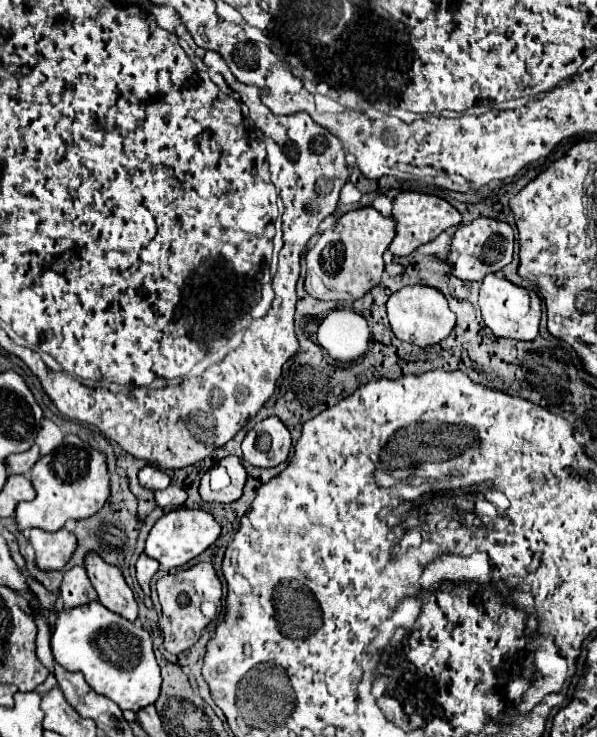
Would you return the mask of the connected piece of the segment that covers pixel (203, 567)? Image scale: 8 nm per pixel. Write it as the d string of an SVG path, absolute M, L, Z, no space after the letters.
M196 563L188 569L170 573L162 579L158 579L156 583L158 587L158 597L160 597L160 605L162 605L162 633L164 633L164 647L168 653L182 653L186 649L190 649L202 635L202 631L206 629L206 625L210 623L210 619L206 619L200 611L204 601L212 601L216 605L220 605L222 599L222 583L220 577L216 575L212 563Z

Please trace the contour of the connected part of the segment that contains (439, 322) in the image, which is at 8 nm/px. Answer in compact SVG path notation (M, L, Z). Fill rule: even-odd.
M408 285L392 293L392 297L386 303L386 309L388 309L388 319L394 335L402 341L408 341L420 347L428 347L446 339L454 329L454 321L456 321L444 293L430 285Z

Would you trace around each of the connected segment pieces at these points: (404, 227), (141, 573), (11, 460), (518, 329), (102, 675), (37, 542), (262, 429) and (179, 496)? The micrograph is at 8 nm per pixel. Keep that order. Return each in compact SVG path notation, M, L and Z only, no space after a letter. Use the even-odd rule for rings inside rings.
M402 191L394 197L392 201L394 209L392 209L392 217L396 221L396 237L390 243L390 251L398 257L406 257L410 255L416 247L430 243L432 239L436 239L442 231L446 231L448 227L460 225L460 213L442 197L436 195L426 195L426 193L418 193L418 191Z
M142 553L136 561L136 579L138 579L138 583L146 595L150 595L150 579L156 575L158 567L160 567L158 561L148 557L146 553Z
M34 445L30 451L26 453L20 453L20 455L12 455L6 459L6 469L8 473L20 473L20 475L28 475L30 473L30 467L40 459L40 453L38 453L38 447Z
M490 273L488 277L484 277L480 287L480 309L486 327L496 337L532 341L538 335L538 325L542 317L542 299L538 297L536 291L514 285L502 273Z
M98 601L80 605L80 607L72 607L72 609L56 607L54 617L56 617L56 623L54 623L54 633L50 637L50 647L52 647L56 663L60 663L68 671L80 671L84 675L86 683L96 693L118 703L120 709L138 711L158 699L160 683L162 683L160 667L158 667L154 651L152 651L152 637L140 623L132 623L132 621L120 617L118 613L104 609L104 605L100 605Z
M32 529L30 543L36 551L36 563L40 569L62 569L76 549L76 537L66 529L58 529L54 533Z
M278 417L256 423L242 441L244 459L254 467L276 467L288 459L292 437Z
M170 485L162 491L156 491L156 503L160 507L168 507L168 509L176 509L176 507L182 507L186 501L186 491L176 487L176 485Z

